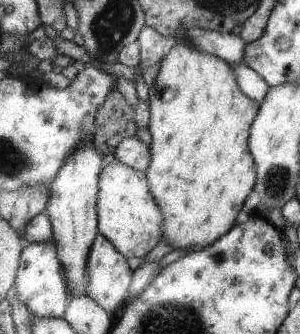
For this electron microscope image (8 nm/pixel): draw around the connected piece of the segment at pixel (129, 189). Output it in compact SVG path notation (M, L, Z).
M117 158L100 174L98 217L100 234L113 242L129 260L147 256L165 236L165 217L151 192L148 174L124 165Z

